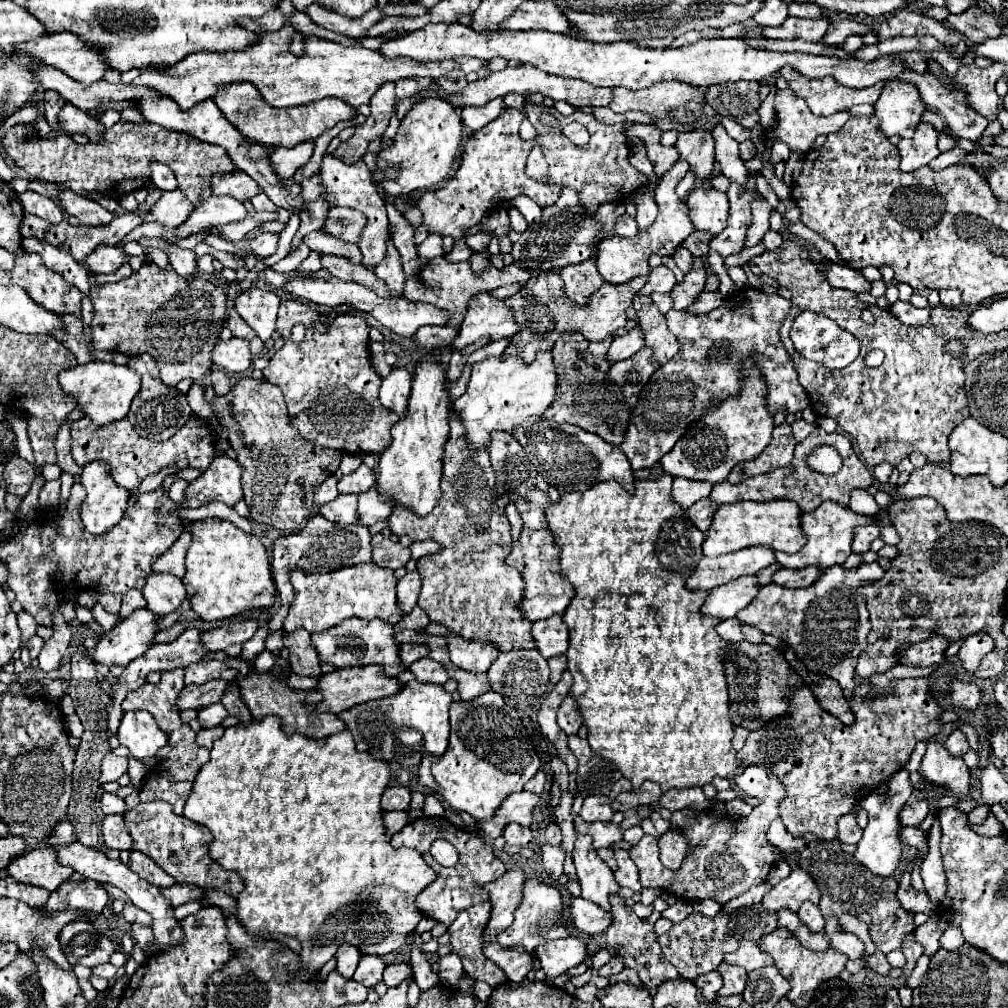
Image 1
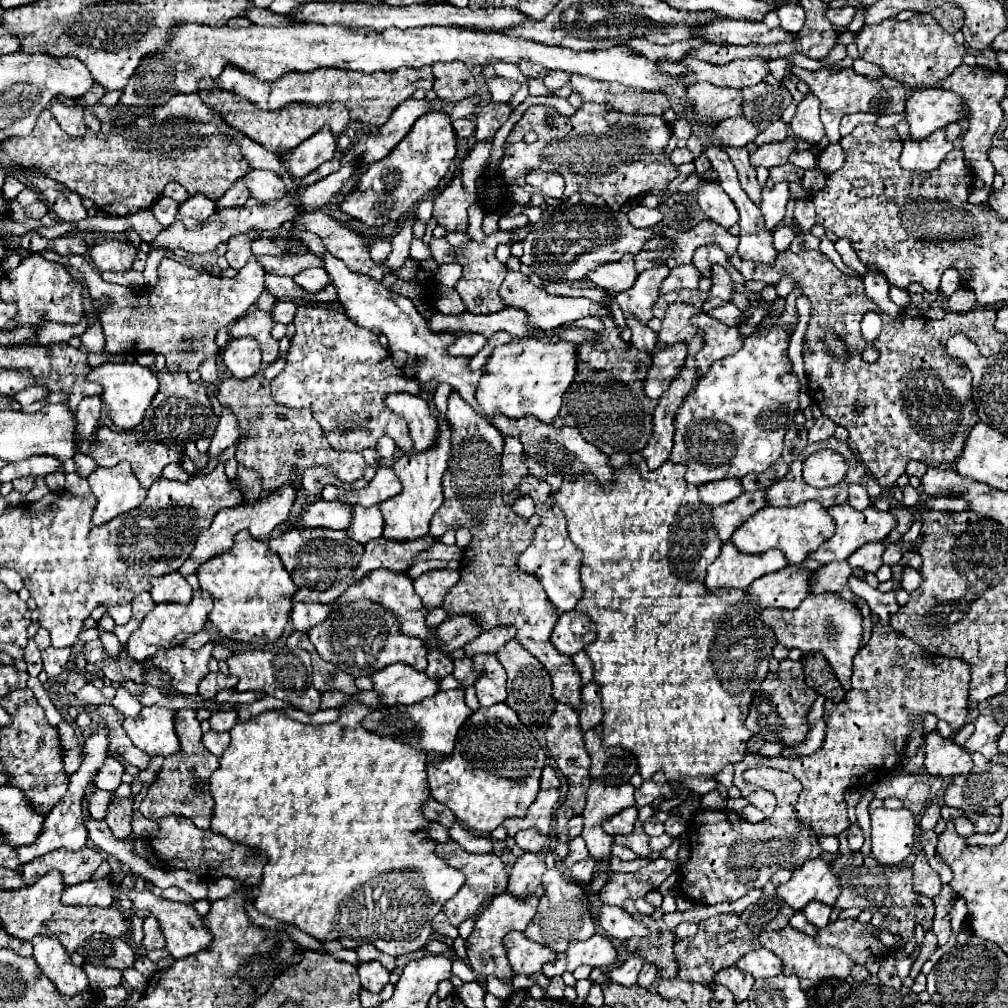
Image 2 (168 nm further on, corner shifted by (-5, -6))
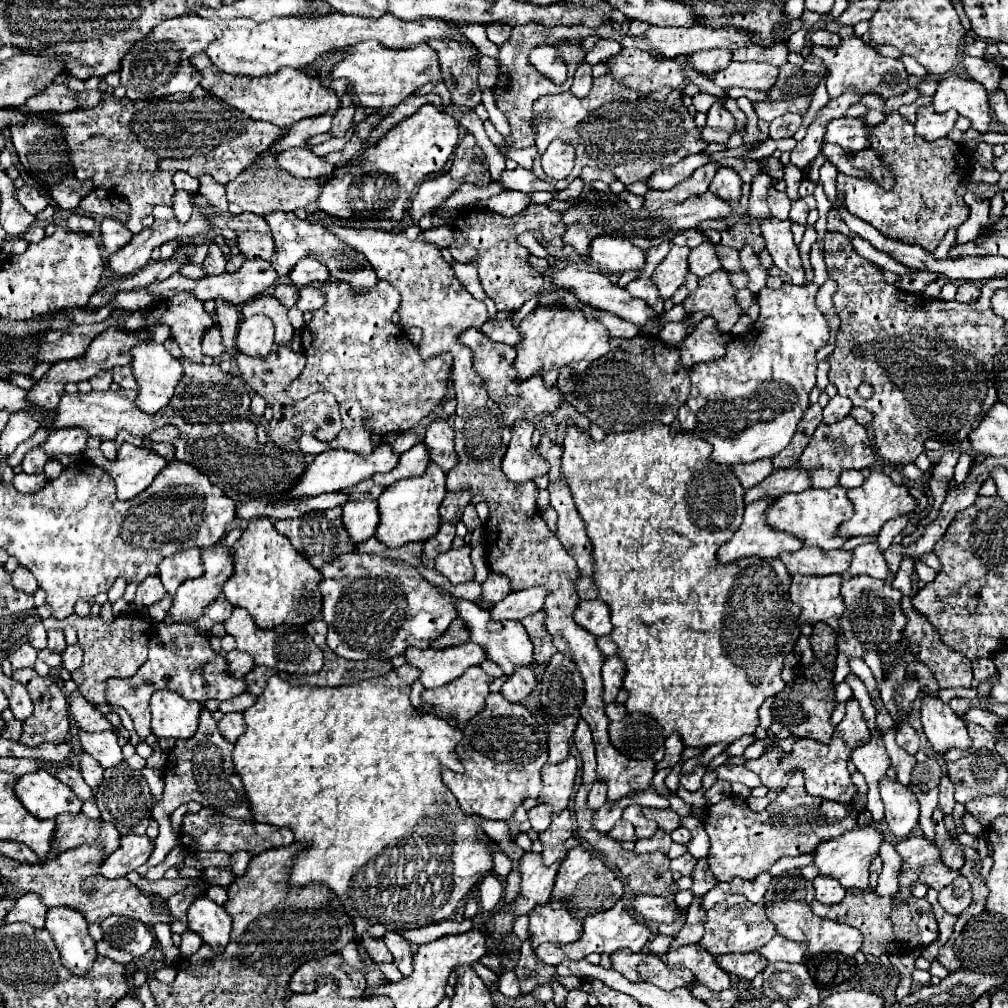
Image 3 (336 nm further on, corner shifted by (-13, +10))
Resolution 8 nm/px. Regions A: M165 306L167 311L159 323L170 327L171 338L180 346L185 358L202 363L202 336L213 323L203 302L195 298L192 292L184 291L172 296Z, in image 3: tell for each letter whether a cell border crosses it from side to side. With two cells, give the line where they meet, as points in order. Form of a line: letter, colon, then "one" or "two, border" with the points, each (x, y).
A: one

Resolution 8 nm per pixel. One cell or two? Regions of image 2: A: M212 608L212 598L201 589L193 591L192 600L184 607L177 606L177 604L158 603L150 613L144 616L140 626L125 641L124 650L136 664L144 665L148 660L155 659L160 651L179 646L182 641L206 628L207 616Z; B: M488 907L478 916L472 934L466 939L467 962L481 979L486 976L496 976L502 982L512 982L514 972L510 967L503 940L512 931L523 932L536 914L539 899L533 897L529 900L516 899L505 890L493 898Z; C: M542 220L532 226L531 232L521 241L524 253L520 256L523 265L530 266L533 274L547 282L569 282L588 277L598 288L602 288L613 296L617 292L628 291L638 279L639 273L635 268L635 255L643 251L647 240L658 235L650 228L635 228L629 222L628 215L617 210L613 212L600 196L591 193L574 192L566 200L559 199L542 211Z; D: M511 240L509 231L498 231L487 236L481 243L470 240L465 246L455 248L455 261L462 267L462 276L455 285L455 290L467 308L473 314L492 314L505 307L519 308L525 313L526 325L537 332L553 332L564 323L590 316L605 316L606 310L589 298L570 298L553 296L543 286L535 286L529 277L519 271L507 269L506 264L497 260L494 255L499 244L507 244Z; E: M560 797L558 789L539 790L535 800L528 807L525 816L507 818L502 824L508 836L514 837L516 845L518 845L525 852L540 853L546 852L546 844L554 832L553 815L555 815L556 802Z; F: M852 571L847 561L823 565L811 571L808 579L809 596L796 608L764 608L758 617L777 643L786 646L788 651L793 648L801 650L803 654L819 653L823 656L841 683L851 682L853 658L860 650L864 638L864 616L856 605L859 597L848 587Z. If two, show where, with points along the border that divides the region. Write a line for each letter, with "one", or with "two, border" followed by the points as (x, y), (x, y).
A: one
B: one
C: two, border (634, 255), (627, 252), (615, 262), (604, 263), (589, 270), (586, 273), (587, 275)
D: two, border (507, 269), (498, 289), (500, 299), (505, 306)
E: two, border (514, 836), (520, 829), (528, 827), (534, 827), (550, 836)
F: two, border (809, 594), (836, 591), (855, 603)

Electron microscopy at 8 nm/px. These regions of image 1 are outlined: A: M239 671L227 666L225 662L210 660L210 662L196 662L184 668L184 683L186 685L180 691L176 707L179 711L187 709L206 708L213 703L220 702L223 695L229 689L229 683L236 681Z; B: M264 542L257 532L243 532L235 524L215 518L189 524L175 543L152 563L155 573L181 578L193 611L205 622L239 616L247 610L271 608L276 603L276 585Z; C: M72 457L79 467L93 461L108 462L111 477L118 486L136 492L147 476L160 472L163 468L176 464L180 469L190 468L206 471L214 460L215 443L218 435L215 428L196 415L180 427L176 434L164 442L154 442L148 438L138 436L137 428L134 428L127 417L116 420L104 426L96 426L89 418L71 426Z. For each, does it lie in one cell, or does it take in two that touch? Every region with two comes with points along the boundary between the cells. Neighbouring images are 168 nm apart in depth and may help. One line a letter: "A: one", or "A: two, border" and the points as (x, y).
A: two, border (229, 682), (224, 679), (215, 678), (205, 683), (186, 685)
B: two, border (187, 527), (191, 538), (185, 554), (186, 571), (182, 579)
C: one

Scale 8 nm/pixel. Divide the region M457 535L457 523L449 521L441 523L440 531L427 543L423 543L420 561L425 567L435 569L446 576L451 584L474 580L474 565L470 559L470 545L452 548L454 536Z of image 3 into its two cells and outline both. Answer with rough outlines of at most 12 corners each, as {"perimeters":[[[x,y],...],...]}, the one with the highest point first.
{"perimeters":[[[441,523],[440,531],[423,543],[420,561],[435,569],[439,554],[452,549],[457,523]],[[470,545],[439,554],[435,570],[451,584],[474,580]]]}

